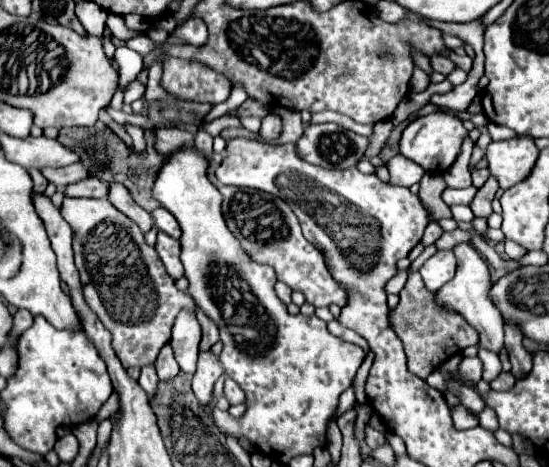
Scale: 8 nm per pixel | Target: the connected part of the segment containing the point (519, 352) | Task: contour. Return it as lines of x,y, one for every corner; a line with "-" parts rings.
506,321
504,329
506,329
506,351
512,363
512,375
516,379
522,379
532,371
532,355
522,345
522,333
514,323

